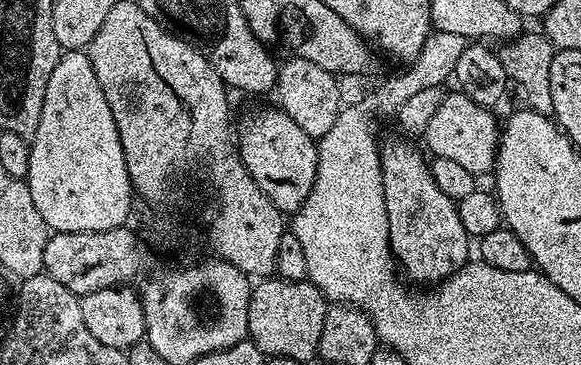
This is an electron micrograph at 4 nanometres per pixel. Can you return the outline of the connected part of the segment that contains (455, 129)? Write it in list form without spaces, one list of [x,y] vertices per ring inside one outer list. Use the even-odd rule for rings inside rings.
[[[461,91],[447,92],[442,98],[436,115],[428,122],[424,134],[425,148],[434,157],[449,159],[460,167],[472,171],[475,175],[489,174],[494,168],[494,158],[498,151],[500,121],[493,117],[487,106],[468,99]]]

